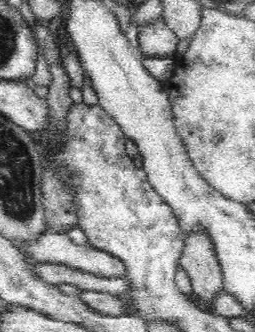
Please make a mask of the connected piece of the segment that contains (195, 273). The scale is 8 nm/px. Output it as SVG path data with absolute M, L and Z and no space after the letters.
M195 226L184 238L184 247L179 257L179 266L189 275L192 292L208 301L225 281L219 264L213 239L204 226Z

